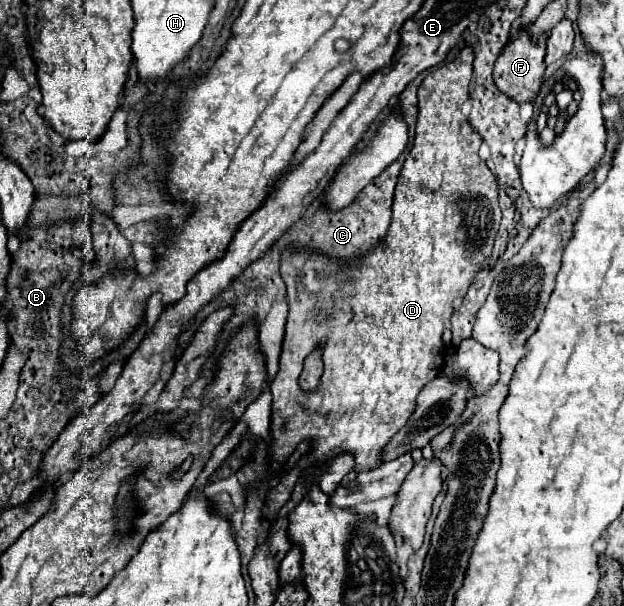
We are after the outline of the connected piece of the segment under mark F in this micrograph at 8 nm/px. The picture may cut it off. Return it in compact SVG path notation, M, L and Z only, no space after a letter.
M515 32L511 42L503 48L501 56L495 62L493 68L493 80L499 88L499 92L507 94L513 102L517 104L525 104L525 102L533 102L539 94L541 82L543 82L543 74L545 74L545 34L539 36L539 40L533 44L529 32Z

